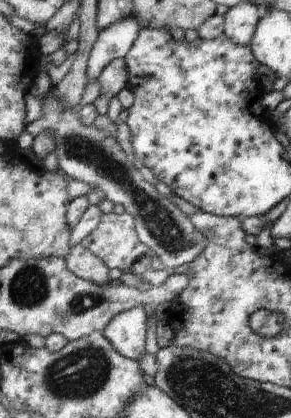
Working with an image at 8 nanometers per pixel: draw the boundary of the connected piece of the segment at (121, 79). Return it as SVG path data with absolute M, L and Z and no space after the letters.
M126 58L117 59L107 66L107 70L101 76L103 92L101 92L99 100L95 102L100 115L109 114L111 99L117 96L121 90L129 89L131 86L129 80L131 80L131 72Z

